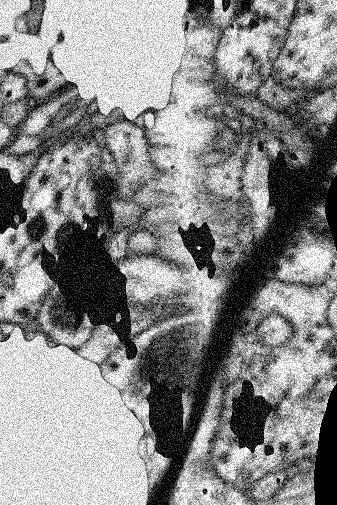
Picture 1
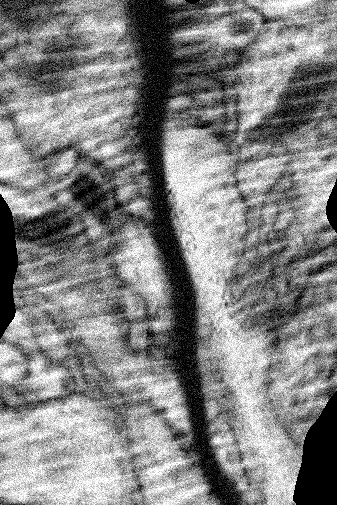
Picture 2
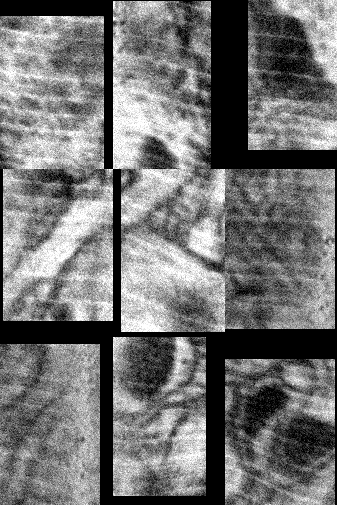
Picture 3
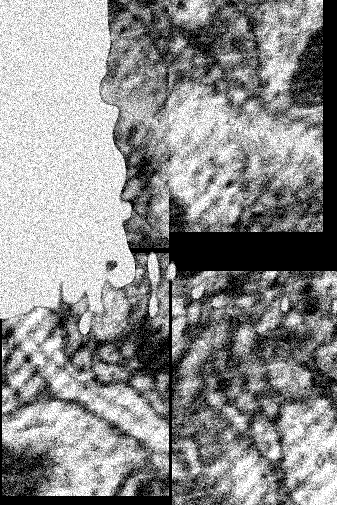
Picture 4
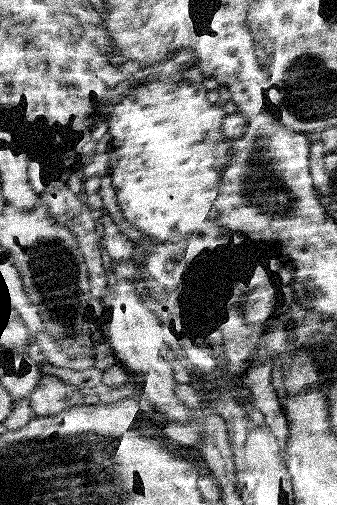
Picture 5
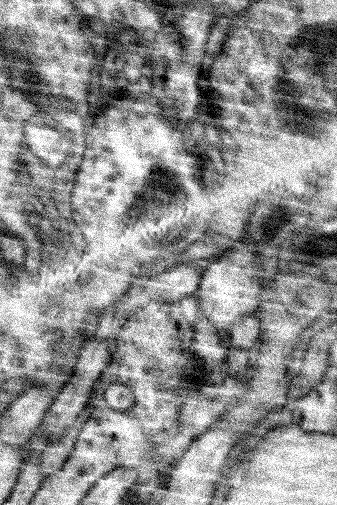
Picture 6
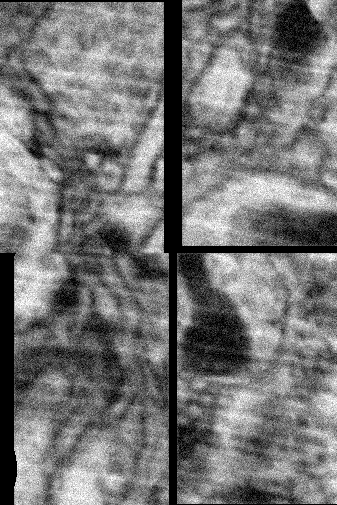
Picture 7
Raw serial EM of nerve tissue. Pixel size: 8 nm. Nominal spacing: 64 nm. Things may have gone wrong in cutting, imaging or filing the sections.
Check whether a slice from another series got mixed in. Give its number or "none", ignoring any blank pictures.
1

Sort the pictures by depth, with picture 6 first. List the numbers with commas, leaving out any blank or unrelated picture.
6, 2, 3, 4, 7, 5

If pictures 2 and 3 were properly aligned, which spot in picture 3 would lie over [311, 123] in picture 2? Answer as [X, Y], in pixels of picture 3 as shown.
[271, 81]

